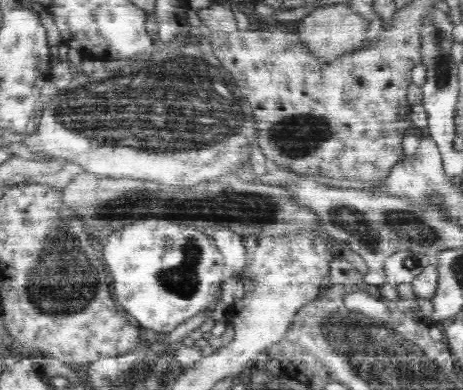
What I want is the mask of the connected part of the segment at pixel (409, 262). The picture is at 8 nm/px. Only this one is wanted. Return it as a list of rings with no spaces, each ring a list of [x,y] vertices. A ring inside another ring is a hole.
[[[401,250],[388,257],[384,262],[387,282],[396,286],[402,283],[410,284],[429,265],[431,258],[418,250]]]

